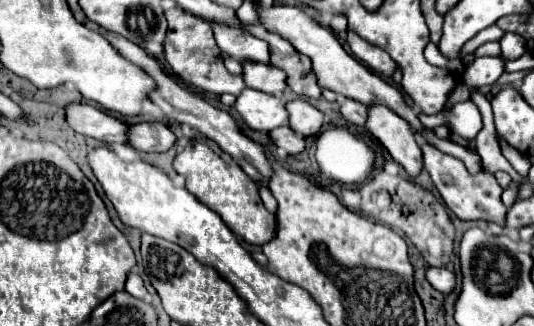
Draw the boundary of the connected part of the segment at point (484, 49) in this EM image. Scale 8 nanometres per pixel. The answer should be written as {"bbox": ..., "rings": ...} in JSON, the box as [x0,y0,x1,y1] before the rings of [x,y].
{"bbox":[473,42,501,56],"rings":[[[487,42],[487,44],[481,44],[475,52],[473,52],[475,56],[499,56],[501,54],[501,46],[499,46],[499,42]]]}

